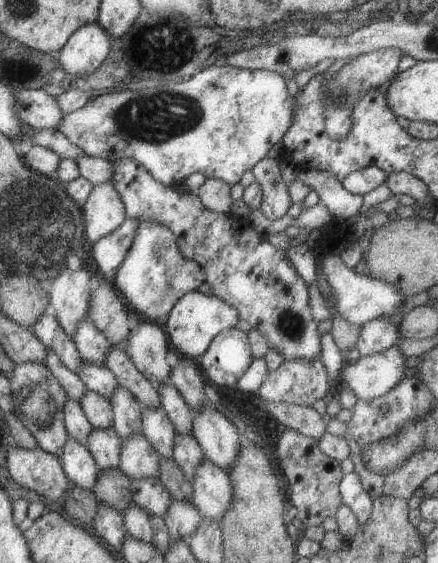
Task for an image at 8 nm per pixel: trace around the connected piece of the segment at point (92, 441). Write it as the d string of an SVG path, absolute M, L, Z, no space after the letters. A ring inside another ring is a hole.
M94 429L86 439L86 449L100 470L116 469L120 461L122 440L113 429Z

